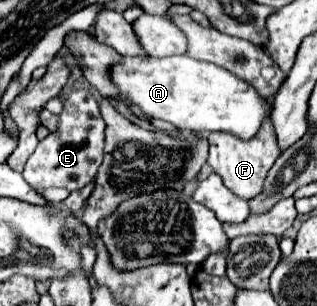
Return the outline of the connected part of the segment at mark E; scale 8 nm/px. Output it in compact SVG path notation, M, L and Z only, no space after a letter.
M87 89L71 91L65 97L57 129L39 141L35 153L29 157L23 177L37 191L47 187L65 187L69 191L83 189L97 175L103 161L103 135L105 123L99 113L99 103Z

